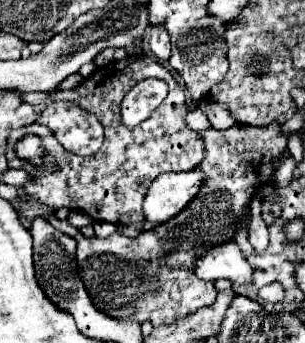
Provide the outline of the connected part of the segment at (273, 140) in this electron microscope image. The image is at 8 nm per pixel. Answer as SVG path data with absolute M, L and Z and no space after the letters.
M271 123L271 127L235 125L227 131L211 127L203 131L201 137L205 143L205 161L197 169L203 171L207 179L199 195L177 215L177 219L163 223L155 231L143 231L135 239L123 233L115 233L107 239L87 239L71 223L59 221L53 211L43 209L37 203L21 203L19 221L25 229L31 229L33 219L41 217L57 231L77 241L77 263L83 269L83 283L99 311L115 313L115 319L149 319L159 327L193 315L197 309L215 301L217 289L213 283L201 281L193 273L195 257L209 247L235 237L235 227L239 227L241 215L249 209L249 201L257 187L279 167L279 159L287 151L289 135L281 135L279 123Z

